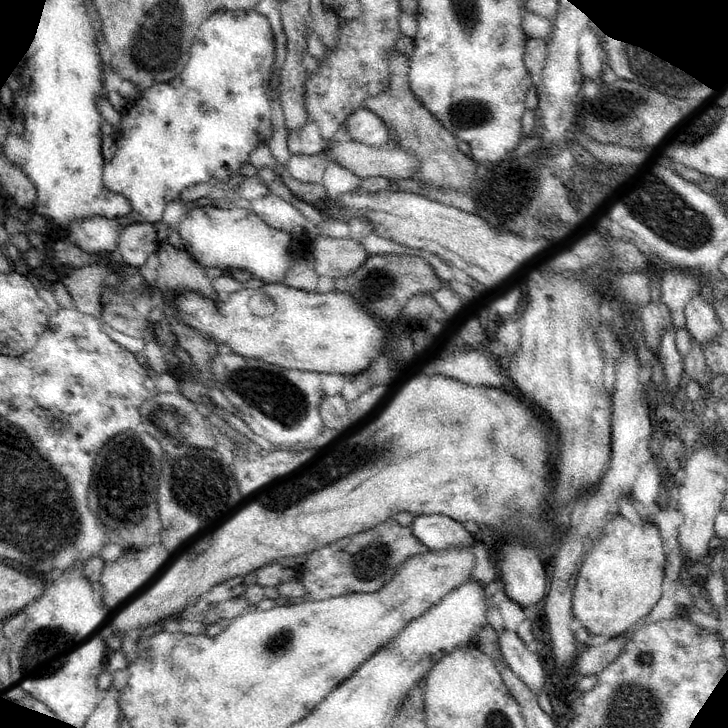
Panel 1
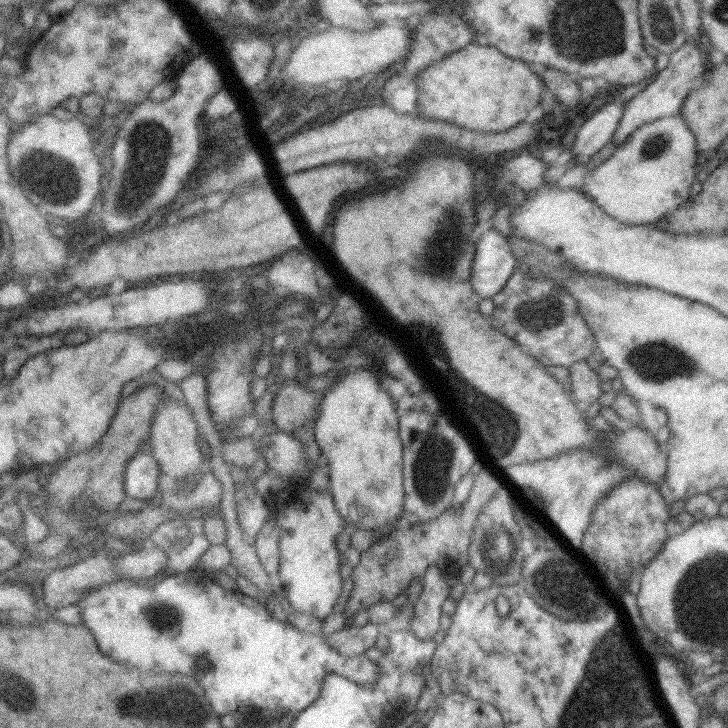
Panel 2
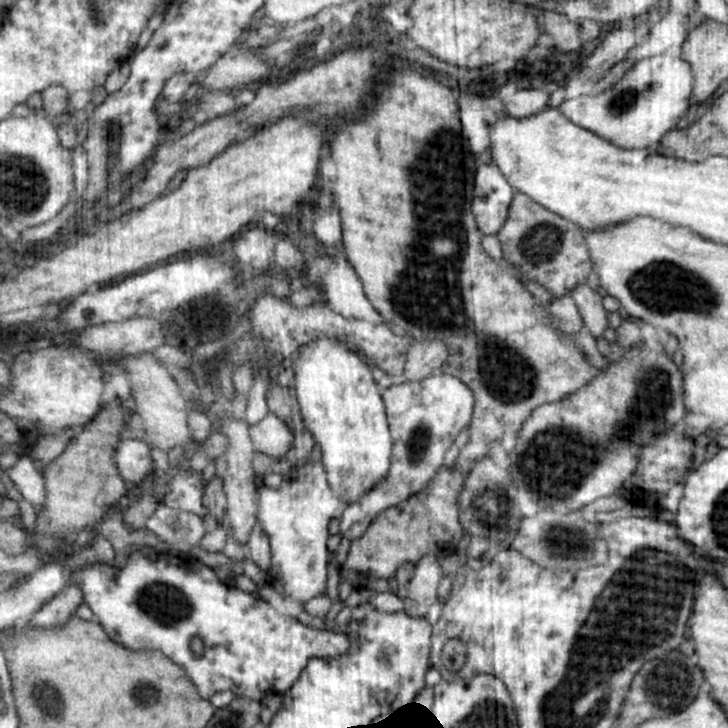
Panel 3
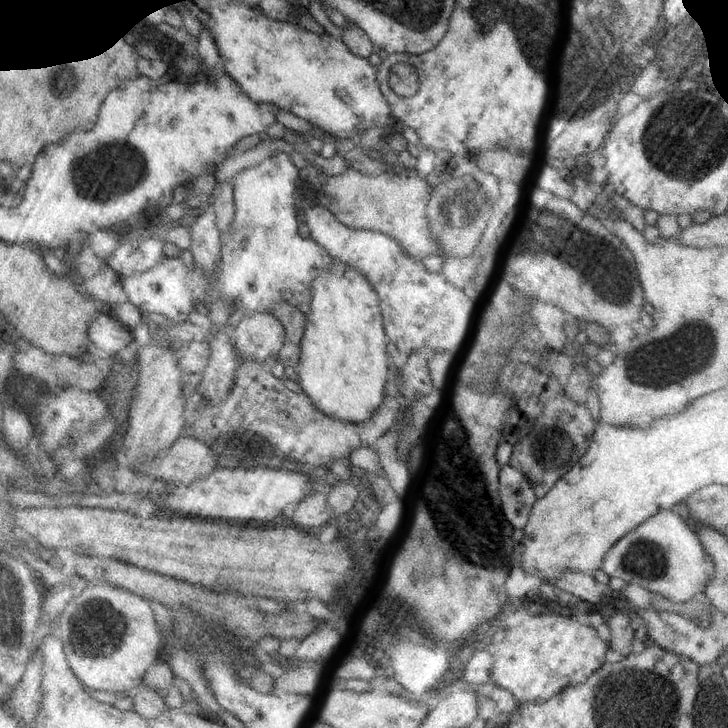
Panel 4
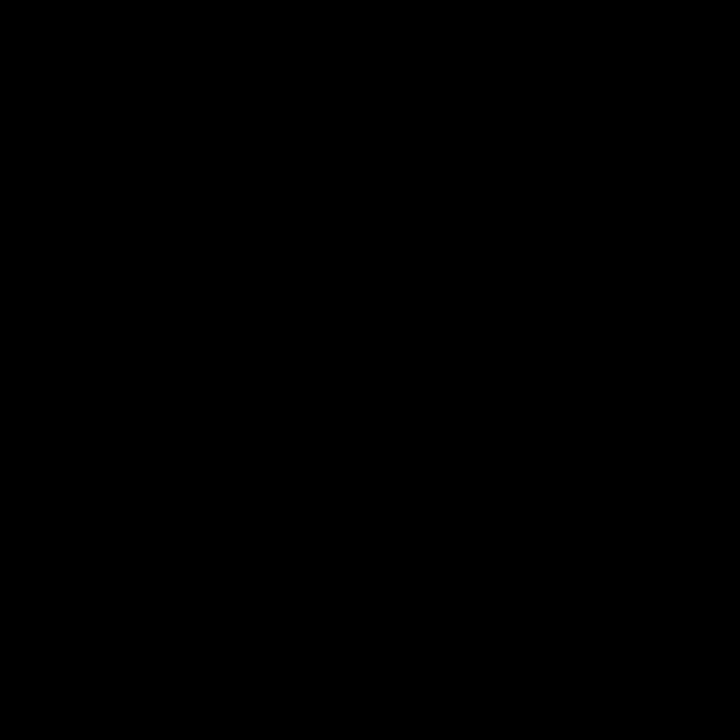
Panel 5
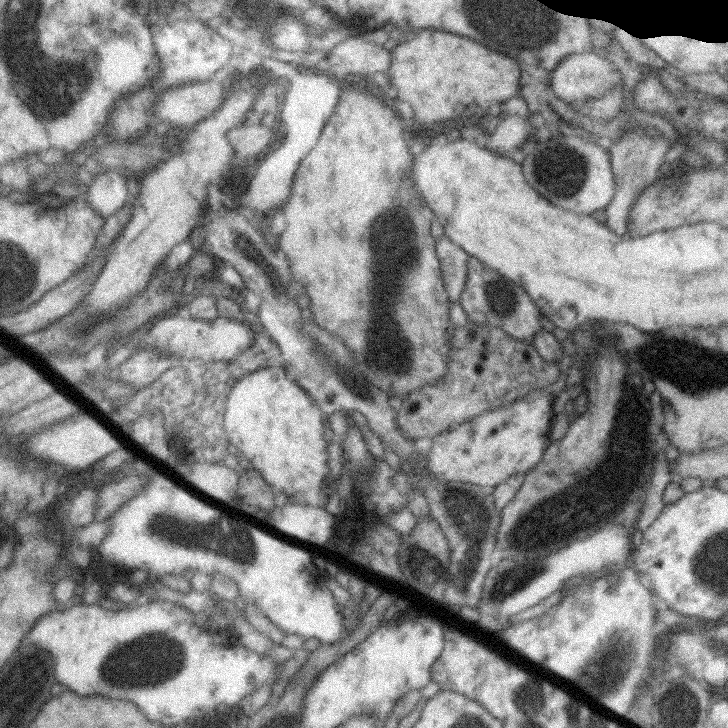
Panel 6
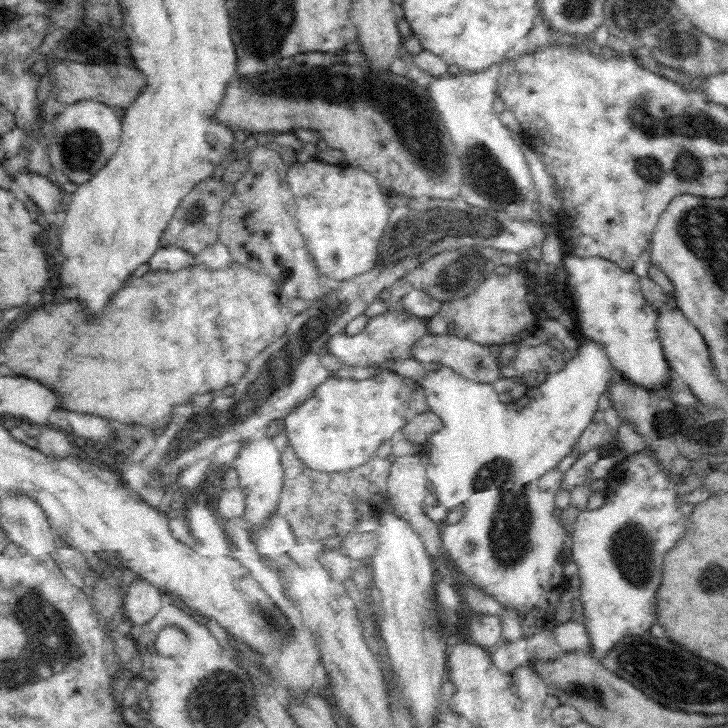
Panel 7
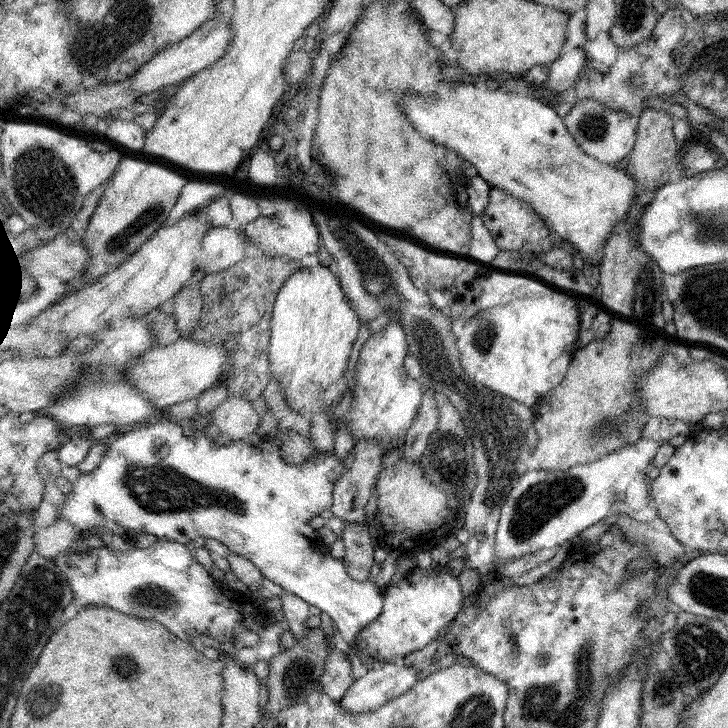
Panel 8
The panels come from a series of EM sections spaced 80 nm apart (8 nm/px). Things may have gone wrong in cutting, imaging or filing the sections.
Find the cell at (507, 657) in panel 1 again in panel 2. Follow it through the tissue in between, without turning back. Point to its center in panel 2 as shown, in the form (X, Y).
(597, 133)

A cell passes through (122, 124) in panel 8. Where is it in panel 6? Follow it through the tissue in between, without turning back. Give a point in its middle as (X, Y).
(111, 192)

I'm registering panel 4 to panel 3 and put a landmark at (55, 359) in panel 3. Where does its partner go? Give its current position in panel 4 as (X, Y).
(76, 450)

